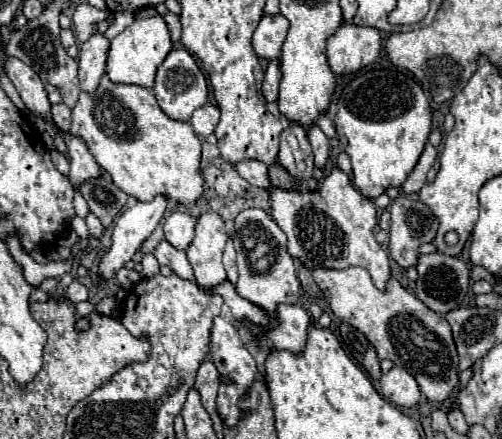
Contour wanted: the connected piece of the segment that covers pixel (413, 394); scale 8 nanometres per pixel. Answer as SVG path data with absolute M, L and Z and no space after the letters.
M393 367L389 373L381 377L379 383L383 397L399 407L415 407L421 399L417 381L401 367Z

